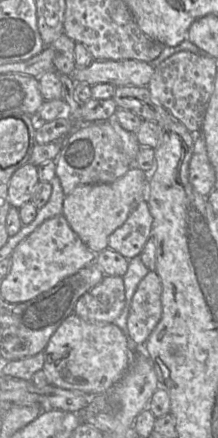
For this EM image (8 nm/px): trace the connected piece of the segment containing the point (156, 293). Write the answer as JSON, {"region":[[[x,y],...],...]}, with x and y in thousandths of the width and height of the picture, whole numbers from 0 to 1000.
{"region":[[[716,619],[642,642],[606,678],[583,724],[596,772],[656,790],[743,724],[743,648]]]}

